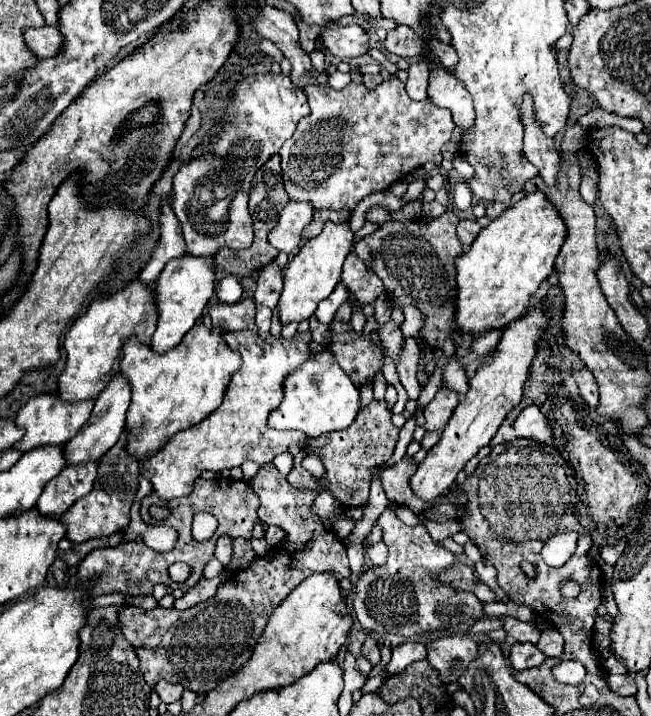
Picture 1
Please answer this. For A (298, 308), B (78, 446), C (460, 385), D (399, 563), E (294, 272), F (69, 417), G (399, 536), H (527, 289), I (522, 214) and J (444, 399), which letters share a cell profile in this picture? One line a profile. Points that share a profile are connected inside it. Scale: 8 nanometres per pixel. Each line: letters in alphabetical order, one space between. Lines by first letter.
A E
B
C
D G
F
H I
J

